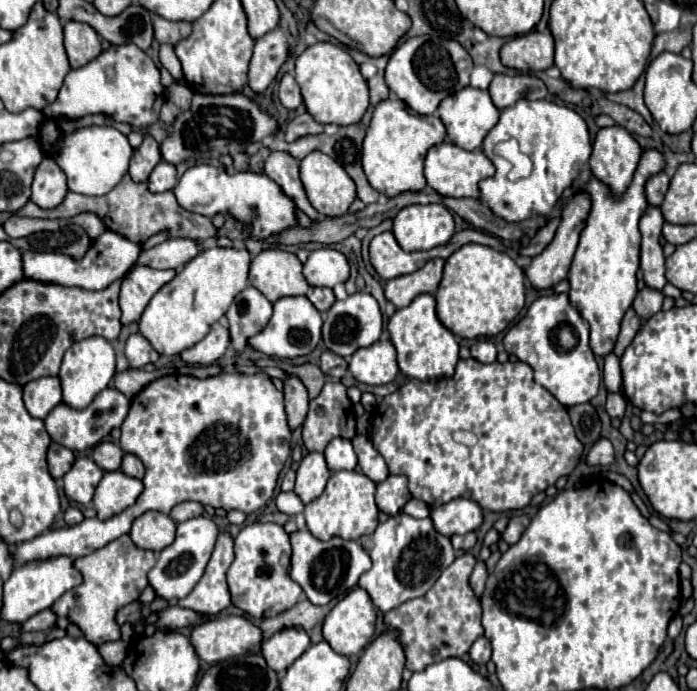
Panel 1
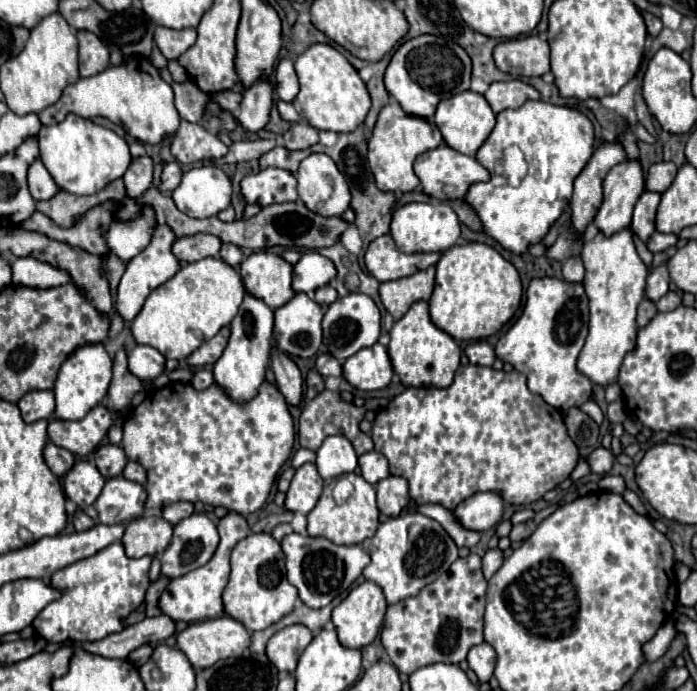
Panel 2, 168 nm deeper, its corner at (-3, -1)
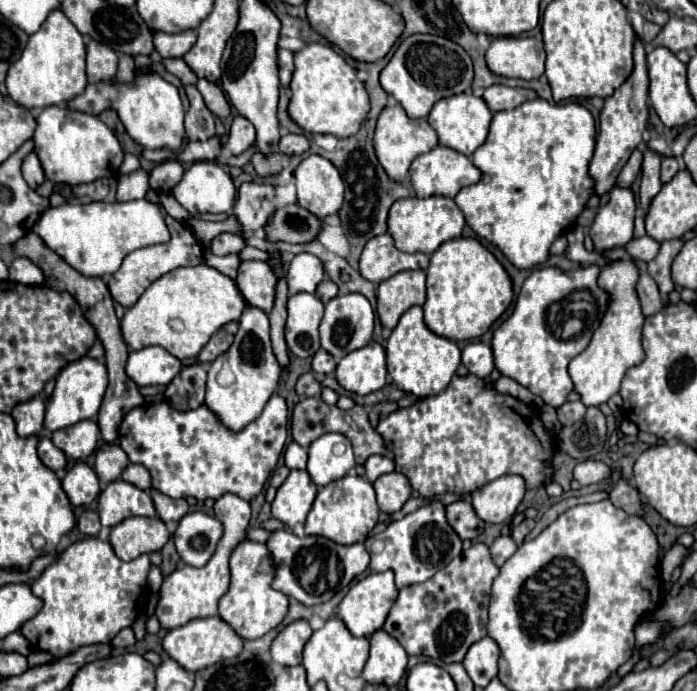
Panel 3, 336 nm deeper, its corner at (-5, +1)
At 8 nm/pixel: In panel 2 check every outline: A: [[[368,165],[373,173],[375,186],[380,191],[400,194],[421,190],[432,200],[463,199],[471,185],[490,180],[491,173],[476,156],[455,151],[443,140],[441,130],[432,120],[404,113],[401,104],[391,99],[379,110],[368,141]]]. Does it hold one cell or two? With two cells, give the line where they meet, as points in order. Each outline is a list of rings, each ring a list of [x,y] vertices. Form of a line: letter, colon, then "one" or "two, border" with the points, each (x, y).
A: two, border (444, 142), (421, 152), (415, 158), (413, 170), (420, 181), (420, 189)

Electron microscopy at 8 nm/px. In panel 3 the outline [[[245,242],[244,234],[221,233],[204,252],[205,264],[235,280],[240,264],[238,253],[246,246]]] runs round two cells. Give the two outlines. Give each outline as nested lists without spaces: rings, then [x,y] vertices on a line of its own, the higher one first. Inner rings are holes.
[[[225,232],[212,241],[209,249],[218,256],[238,254],[246,246],[245,242],[244,234]]]
[[[208,249],[204,252],[204,262],[210,267],[217,269],[223,275],[227,275],[230,279],[235,280],[240,264],[238,254],[218,256]]]

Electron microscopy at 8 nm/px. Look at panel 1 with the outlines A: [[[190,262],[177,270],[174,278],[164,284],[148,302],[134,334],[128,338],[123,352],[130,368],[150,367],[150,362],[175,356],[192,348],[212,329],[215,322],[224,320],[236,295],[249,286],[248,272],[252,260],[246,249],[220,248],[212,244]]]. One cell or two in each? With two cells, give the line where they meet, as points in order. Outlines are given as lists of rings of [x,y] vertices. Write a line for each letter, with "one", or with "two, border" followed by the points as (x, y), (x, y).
A: two, border (135, 331), (150, 344), (160, 358)

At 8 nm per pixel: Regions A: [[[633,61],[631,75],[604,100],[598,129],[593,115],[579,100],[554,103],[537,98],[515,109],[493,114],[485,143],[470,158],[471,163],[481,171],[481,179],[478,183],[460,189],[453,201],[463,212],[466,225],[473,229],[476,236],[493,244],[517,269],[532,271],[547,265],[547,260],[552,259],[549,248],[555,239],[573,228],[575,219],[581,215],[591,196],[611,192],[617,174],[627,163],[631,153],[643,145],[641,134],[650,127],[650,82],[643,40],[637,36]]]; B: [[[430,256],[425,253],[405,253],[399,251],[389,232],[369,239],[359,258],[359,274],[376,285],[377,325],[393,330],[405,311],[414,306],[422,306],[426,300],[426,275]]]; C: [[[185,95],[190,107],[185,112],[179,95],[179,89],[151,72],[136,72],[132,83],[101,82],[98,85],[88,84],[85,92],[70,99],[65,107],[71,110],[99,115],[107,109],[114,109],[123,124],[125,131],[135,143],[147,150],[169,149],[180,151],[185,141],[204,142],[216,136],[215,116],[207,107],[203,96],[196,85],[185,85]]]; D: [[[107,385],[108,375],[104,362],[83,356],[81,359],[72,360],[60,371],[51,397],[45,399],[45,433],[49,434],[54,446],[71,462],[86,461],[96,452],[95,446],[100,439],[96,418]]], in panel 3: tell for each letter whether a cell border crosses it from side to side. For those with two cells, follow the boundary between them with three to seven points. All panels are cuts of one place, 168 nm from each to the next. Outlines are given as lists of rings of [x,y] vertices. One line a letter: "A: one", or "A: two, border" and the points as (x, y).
A: two, border (598, 129), (595, 135), (593, 154), (588, 166), (588, 173), (594, 181), (594, 193)
B: two, border (423, 272), (420, 269), (401, 270), (381, 280), (376, 285)
C: two, border (186, 112), (183, 116), (186, 140)
D: two, border (95, 420), (79, 420), (69, 426), (48, 433)

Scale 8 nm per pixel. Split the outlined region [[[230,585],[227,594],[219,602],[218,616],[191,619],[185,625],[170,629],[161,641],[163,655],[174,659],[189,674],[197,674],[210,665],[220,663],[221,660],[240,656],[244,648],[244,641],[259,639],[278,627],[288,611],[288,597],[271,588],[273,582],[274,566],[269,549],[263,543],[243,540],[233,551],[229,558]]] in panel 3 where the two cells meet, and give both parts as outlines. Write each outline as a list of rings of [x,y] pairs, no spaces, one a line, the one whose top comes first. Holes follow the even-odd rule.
[[[241,541],[231,552],[229,570],[229,590],[219,602],[218,617],[230,625],[240,639],[259,639],[283,622],[289,605],[289,599],[284,593],[271,588],[274,566],[269,549],[263,543]]]
[[[211,616],[191,619],[185,625],[167,631],[161,641],[163,655],[174,659],[189,674],[197,674],[210,665],[220,663],[221,660],[240,656],[244,648],[244,640],[227,625],[221,617]]]

